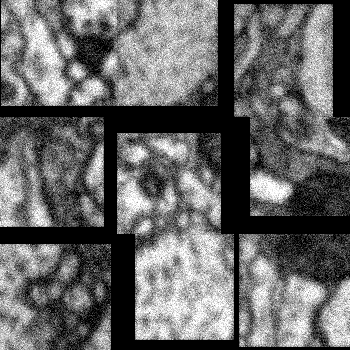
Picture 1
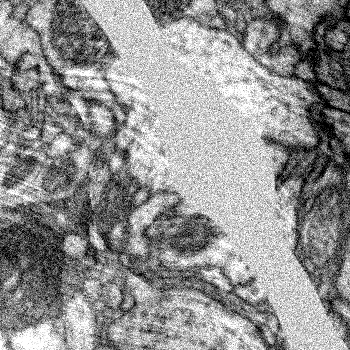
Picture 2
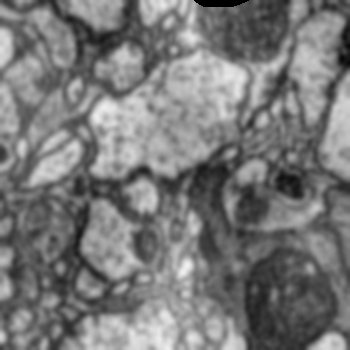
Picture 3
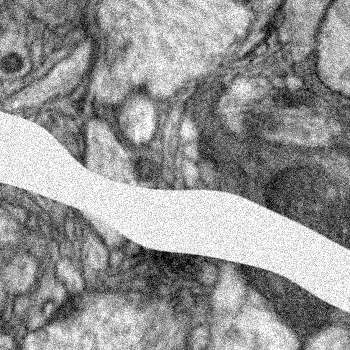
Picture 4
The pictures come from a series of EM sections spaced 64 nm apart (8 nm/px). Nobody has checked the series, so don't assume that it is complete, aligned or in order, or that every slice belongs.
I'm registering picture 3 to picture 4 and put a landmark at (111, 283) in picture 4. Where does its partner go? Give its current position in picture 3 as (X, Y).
(113, 307)

